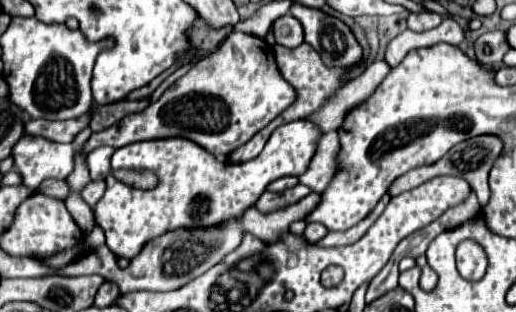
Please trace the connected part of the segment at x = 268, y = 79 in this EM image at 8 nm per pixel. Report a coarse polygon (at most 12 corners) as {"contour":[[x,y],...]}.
{"contour":[[235,31],[147,109],[91,135],[65,205],[89,235],[85,157],[183,137],[229,155],[293,101],[265,39]]}

